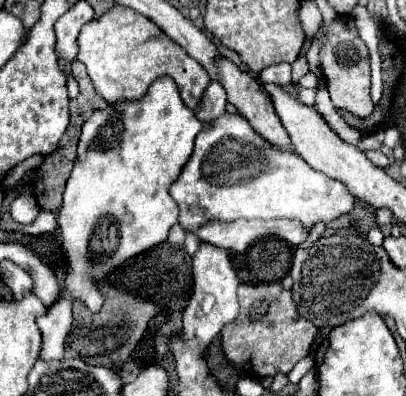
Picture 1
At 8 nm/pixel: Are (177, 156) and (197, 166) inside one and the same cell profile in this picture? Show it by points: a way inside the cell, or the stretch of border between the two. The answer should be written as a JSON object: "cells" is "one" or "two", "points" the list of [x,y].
{"cells":"two","points":[[173,198],[169,193],[170,188],[178,180],[184,166],[188,163],[190,156],[192,156],[196,136],[205,126]]}

